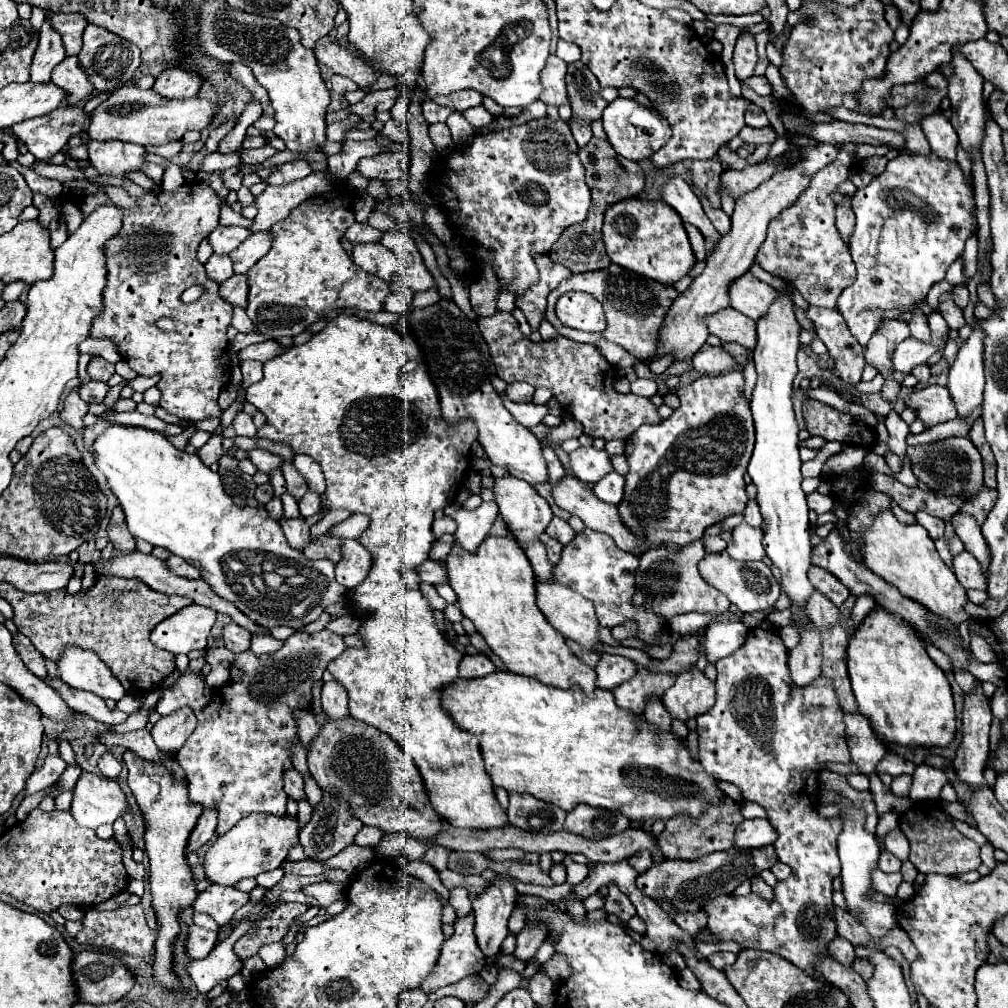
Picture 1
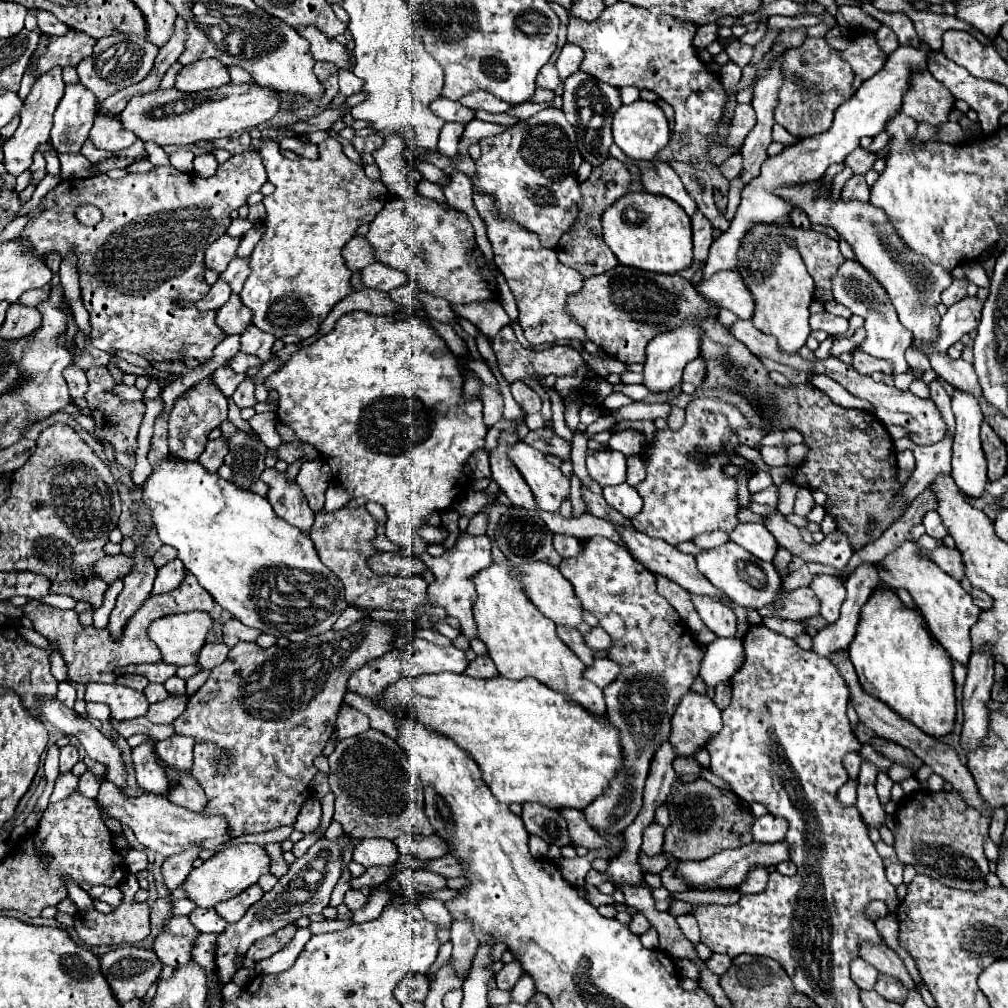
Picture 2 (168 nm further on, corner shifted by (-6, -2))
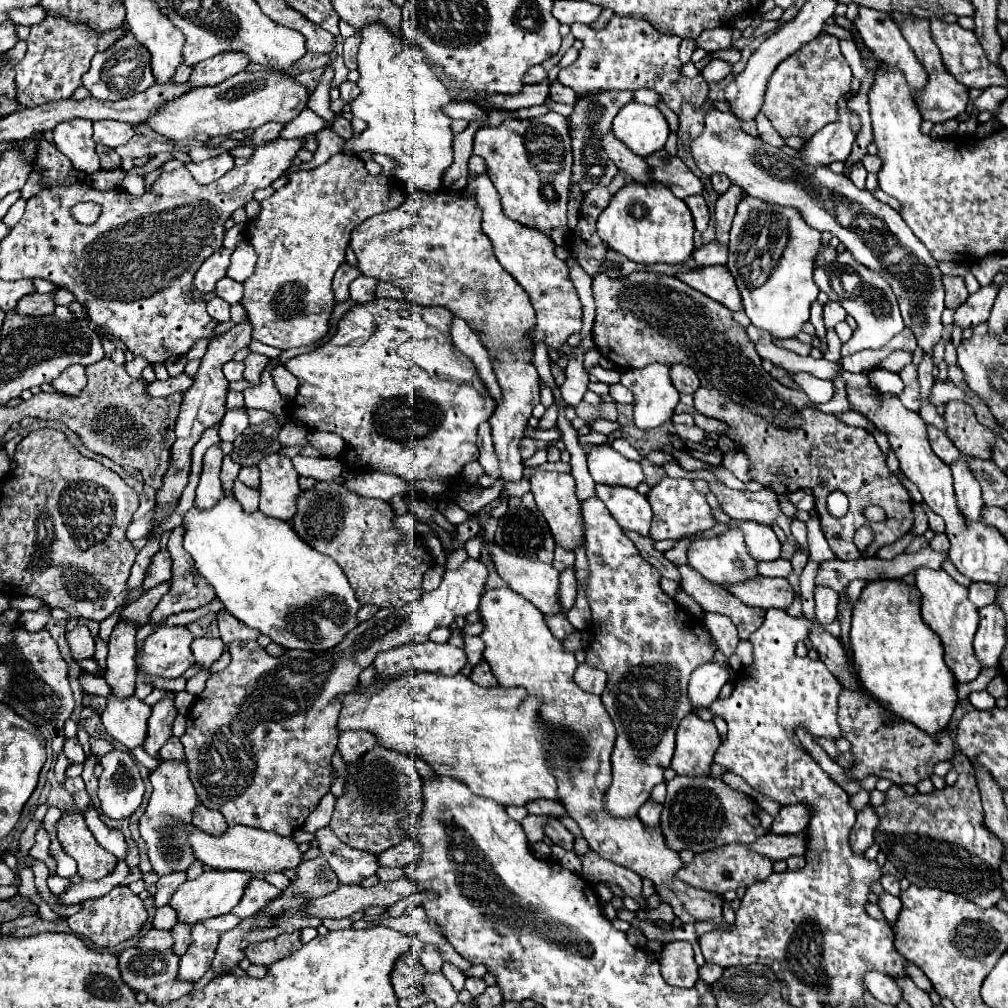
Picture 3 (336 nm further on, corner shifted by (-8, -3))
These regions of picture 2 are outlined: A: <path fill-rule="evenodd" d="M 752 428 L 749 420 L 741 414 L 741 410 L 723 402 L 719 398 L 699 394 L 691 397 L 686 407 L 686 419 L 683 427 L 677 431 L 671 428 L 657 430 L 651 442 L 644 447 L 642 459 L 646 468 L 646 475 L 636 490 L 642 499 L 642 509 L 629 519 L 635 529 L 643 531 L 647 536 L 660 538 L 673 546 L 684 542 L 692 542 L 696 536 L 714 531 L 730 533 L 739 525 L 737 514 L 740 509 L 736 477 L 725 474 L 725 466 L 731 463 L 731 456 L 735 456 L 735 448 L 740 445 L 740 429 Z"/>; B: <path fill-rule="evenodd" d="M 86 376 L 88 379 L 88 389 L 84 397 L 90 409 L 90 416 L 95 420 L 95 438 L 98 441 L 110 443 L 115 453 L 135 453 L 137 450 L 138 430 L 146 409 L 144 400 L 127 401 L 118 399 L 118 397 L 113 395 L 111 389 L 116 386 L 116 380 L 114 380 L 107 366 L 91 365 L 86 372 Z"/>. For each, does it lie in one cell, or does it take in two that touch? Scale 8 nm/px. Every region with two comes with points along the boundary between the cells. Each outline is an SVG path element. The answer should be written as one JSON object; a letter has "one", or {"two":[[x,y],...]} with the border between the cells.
{"A":"one","B":"one"}

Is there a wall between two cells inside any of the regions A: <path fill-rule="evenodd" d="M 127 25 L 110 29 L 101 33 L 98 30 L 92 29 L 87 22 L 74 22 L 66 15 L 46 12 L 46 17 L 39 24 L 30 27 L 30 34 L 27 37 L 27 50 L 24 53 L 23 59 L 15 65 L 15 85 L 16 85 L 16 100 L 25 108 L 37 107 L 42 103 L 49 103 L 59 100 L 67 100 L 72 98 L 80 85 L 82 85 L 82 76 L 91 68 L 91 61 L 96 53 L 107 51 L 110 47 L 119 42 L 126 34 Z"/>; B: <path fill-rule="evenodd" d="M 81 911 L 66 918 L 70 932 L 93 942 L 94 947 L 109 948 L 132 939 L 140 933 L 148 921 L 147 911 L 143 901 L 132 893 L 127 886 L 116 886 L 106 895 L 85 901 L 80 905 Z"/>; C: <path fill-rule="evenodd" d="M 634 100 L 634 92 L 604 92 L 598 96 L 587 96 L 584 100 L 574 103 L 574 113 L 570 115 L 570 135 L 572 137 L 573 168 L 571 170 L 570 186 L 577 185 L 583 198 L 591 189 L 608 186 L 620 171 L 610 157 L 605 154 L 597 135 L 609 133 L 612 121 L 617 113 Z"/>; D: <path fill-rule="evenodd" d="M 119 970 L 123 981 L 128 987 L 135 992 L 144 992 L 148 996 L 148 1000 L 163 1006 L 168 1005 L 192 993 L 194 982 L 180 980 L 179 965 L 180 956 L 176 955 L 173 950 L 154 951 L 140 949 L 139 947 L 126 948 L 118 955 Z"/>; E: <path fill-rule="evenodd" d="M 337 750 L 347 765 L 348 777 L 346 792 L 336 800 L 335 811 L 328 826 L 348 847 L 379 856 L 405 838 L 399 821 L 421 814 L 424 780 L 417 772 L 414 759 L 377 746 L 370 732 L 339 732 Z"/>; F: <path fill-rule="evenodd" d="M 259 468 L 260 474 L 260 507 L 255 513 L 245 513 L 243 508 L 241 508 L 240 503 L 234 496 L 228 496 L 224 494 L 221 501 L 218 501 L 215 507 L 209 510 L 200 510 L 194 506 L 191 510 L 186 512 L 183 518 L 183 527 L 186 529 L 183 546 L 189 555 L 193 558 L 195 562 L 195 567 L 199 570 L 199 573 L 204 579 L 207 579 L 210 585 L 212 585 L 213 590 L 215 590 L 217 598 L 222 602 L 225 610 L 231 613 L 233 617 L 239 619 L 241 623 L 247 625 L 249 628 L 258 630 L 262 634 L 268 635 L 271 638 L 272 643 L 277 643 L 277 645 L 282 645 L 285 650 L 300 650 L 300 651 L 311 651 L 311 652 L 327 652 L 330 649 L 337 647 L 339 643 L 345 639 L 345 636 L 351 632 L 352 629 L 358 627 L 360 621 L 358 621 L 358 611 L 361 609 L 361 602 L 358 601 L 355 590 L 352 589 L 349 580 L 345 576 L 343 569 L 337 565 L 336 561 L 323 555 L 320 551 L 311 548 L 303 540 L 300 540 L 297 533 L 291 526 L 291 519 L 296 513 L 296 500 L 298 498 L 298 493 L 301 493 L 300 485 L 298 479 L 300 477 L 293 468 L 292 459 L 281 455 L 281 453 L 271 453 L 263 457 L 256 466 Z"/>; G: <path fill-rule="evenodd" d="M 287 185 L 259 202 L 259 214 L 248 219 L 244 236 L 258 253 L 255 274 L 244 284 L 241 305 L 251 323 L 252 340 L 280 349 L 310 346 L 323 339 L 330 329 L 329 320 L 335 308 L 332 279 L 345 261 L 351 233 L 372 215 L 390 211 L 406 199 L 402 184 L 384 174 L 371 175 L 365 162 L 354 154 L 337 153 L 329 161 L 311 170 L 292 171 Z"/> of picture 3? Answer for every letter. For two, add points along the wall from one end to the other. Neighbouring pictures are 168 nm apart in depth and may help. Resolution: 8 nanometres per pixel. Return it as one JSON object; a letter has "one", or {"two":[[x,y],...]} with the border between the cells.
{"A":"one","B":"one","C":"one","D":"one","E":{"two":[[375,743],[356,763],[347,766]]},"F":{"two":[[258,510],[267,516],[289,522]]},"G":"one"}

